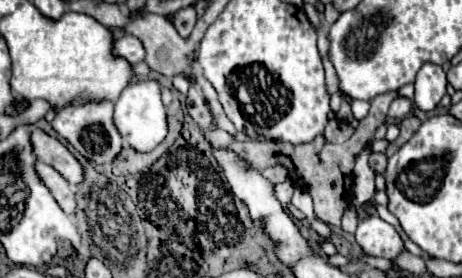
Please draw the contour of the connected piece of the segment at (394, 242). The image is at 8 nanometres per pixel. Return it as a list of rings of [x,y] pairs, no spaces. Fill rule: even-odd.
[[[372,214],[358,224],[356,242],[366,254],[382,256],[388,260],[396,260],[404,252],[404,242],[398,230],[384,222],[378,214]]]

